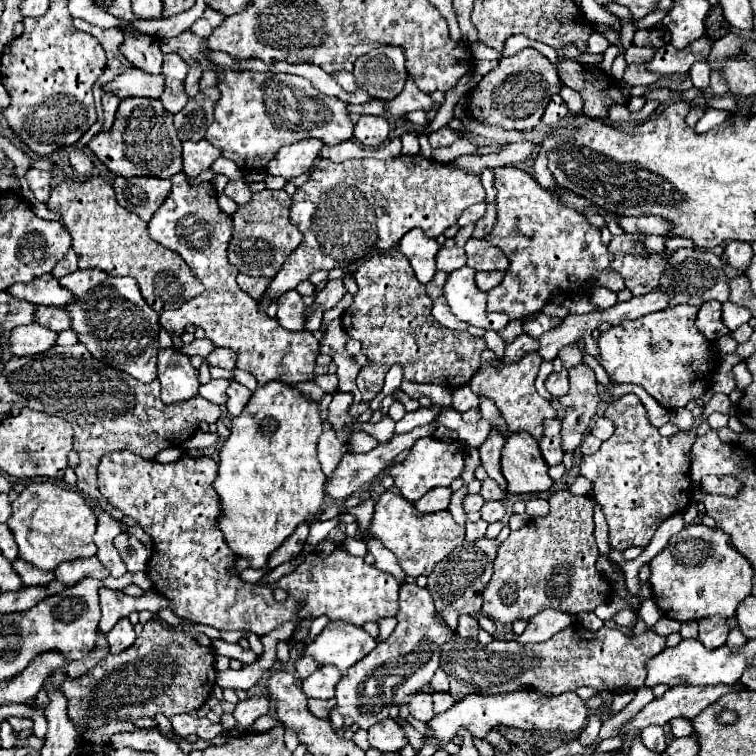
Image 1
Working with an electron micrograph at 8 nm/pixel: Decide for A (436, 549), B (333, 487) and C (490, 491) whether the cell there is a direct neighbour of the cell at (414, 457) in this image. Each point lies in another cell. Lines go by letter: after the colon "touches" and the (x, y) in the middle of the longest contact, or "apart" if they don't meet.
A: touches (405, 498)
B: touches (421, 437)
C: apart

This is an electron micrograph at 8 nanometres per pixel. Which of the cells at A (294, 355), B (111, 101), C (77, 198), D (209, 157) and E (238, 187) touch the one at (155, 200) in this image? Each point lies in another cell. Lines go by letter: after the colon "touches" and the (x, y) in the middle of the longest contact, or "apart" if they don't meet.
A: touches (163, 200)
B: apart
C: touches (125, 207)
D: apart
E: apart

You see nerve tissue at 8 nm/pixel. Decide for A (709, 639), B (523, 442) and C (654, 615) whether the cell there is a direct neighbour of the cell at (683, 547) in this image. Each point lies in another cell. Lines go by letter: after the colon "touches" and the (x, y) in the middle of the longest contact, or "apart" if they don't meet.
A: touches (713, 615)
B: apart
C: touches (657, 606)

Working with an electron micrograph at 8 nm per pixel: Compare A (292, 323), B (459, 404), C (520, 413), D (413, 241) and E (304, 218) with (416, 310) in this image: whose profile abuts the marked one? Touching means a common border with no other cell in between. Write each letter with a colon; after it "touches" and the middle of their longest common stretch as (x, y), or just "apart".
A: apart
B: touches (460, 384)
C: touches (473, 375)
D: touches (411, 265)
E: touches (380, 252)

